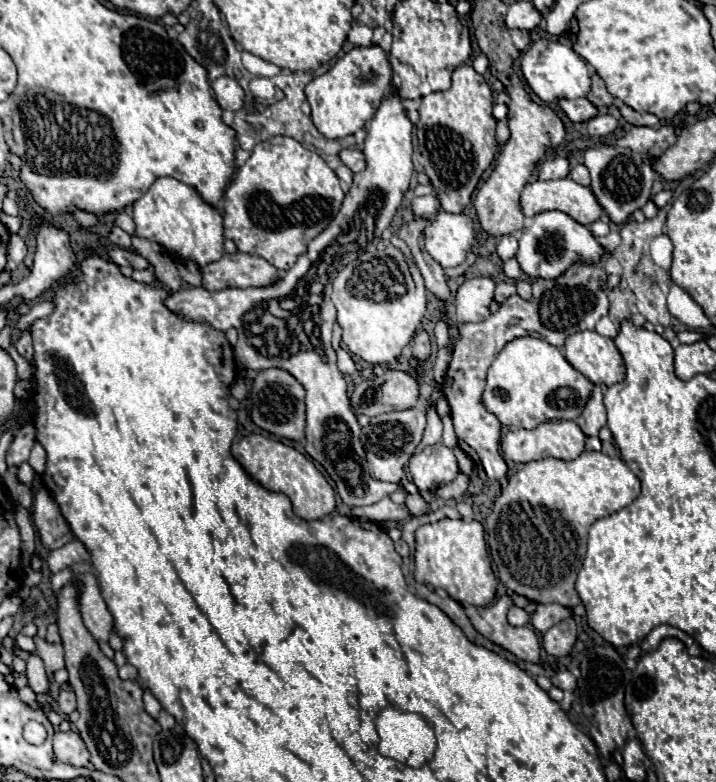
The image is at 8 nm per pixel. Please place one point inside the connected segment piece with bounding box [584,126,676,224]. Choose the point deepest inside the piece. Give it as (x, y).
(622, 174)

